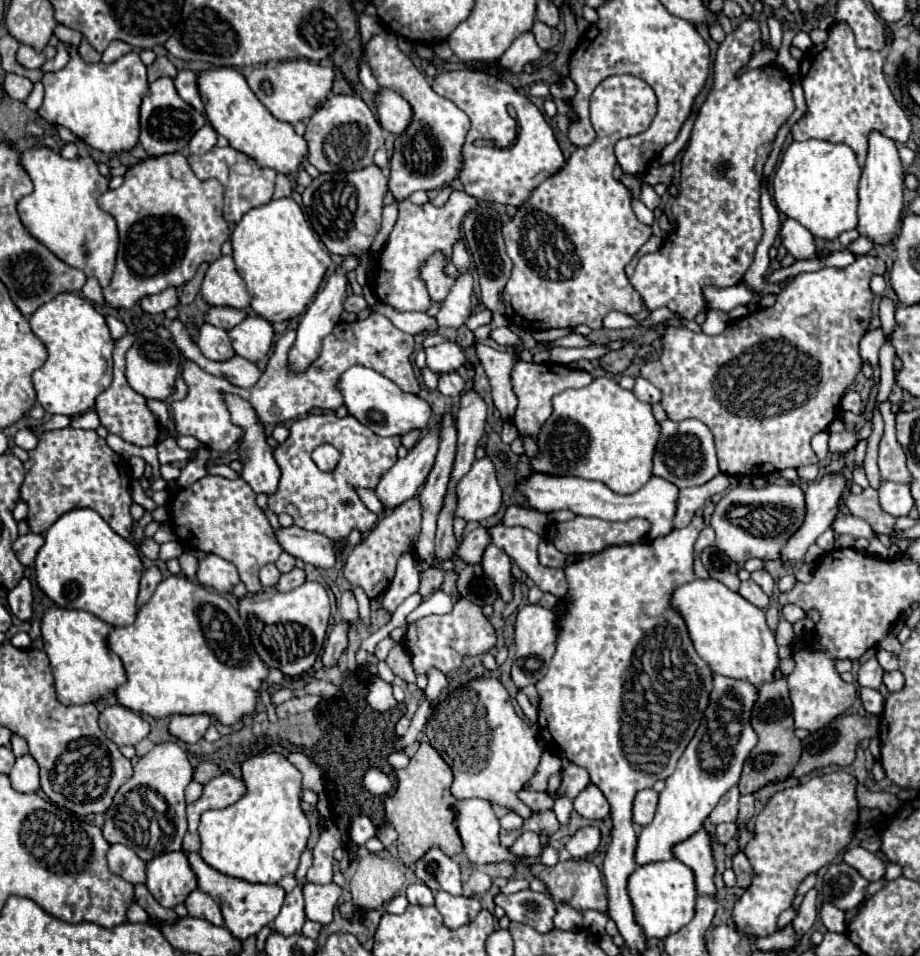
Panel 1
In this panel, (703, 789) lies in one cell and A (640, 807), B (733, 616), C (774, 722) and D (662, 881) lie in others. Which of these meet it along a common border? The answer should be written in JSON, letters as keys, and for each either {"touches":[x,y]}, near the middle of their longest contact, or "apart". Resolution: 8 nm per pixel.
{"A":{"touches":[653,815]},"B":{"touches":[736,678]},"C":{"touches":[754,731]},"D":{"touches":[655,861]}}

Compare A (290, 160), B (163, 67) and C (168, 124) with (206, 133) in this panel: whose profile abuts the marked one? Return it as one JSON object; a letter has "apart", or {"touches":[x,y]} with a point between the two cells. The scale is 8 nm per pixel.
{"A":{"touches":[213,128]},"B":"apart","C":{"touches":[195,133]}}

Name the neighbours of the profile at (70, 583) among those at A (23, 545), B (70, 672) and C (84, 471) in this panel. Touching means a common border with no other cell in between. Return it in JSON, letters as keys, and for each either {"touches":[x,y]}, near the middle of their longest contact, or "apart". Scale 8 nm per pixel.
{"A":{"touches":[38,550]},"B":{"touches":[84,610]},"C":{"touches":[95,512]}}

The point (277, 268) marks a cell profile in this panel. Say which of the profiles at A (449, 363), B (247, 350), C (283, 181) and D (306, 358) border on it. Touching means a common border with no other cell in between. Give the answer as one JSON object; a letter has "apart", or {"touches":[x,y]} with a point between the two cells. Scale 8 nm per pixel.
{"A":"apart","B":{"touches":[261,317]},"C":{"touches":[281,198]},"D":{"touches":[315,295]}}

